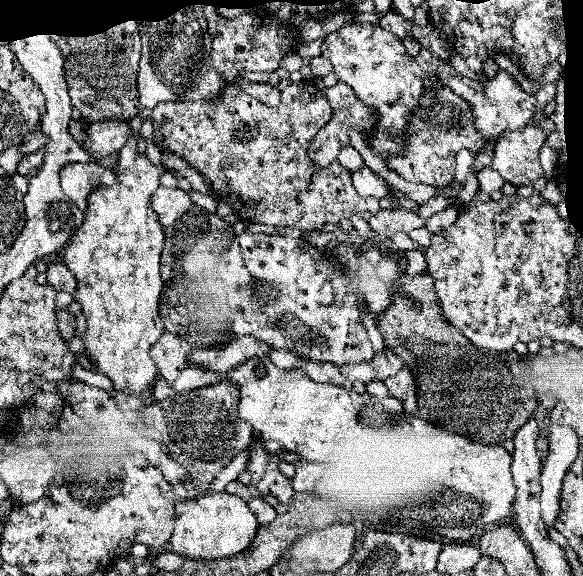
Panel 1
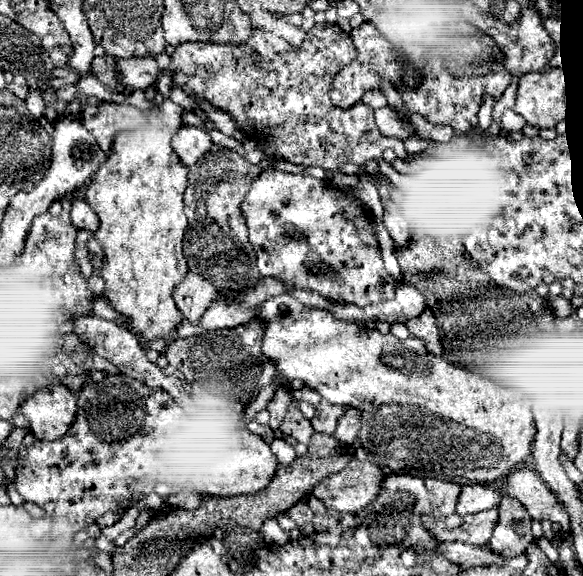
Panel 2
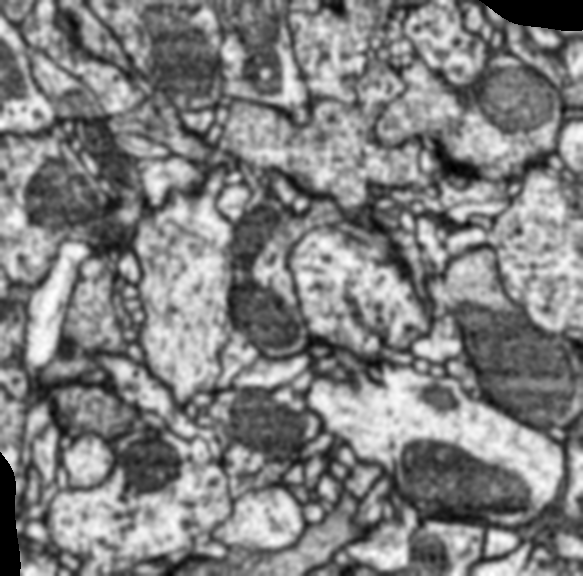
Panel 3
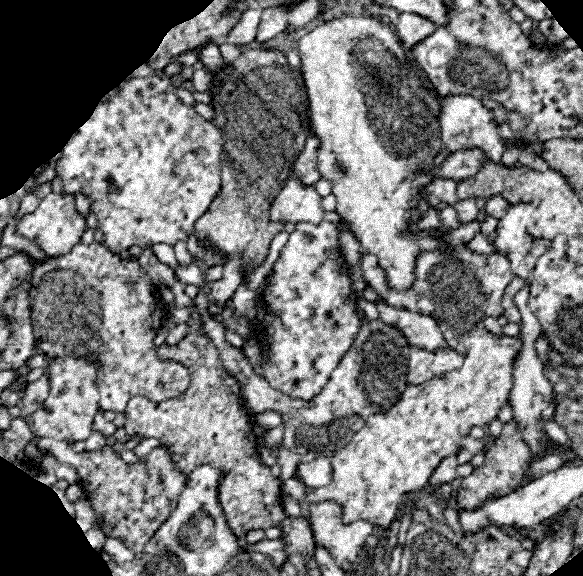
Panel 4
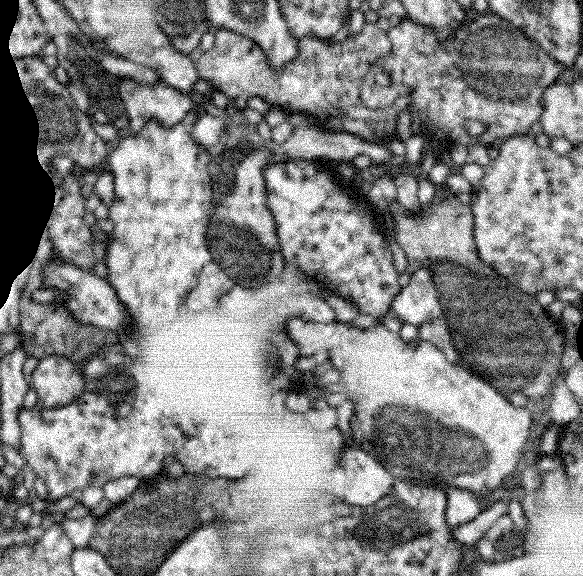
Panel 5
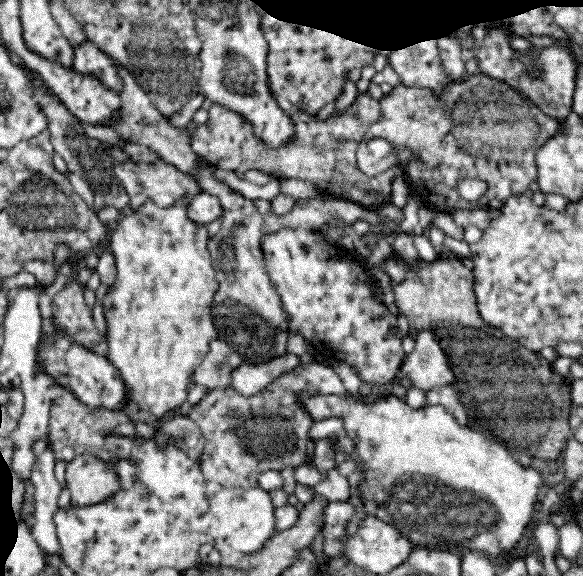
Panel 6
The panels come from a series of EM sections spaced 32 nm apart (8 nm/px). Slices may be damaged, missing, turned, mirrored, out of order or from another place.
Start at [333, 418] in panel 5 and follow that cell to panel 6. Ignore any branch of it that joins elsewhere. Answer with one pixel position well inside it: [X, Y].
[334, 487]

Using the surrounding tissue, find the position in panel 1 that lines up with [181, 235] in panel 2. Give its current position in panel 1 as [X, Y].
[158, 296]

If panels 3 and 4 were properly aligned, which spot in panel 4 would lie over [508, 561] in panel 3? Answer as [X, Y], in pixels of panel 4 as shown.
[419, 8]

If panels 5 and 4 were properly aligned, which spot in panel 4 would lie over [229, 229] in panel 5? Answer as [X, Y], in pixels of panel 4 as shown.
[375, 388]

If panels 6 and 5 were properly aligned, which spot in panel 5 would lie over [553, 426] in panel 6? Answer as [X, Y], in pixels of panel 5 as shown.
[543, 369]

